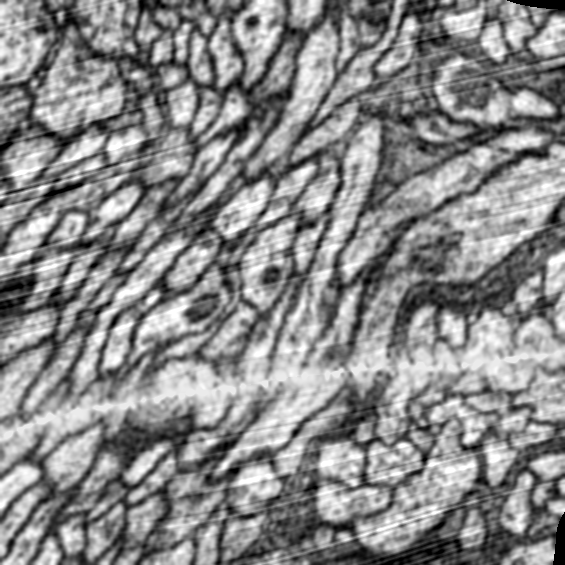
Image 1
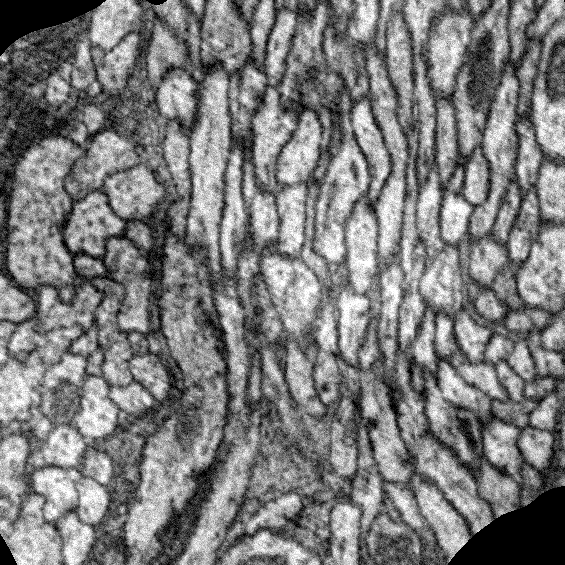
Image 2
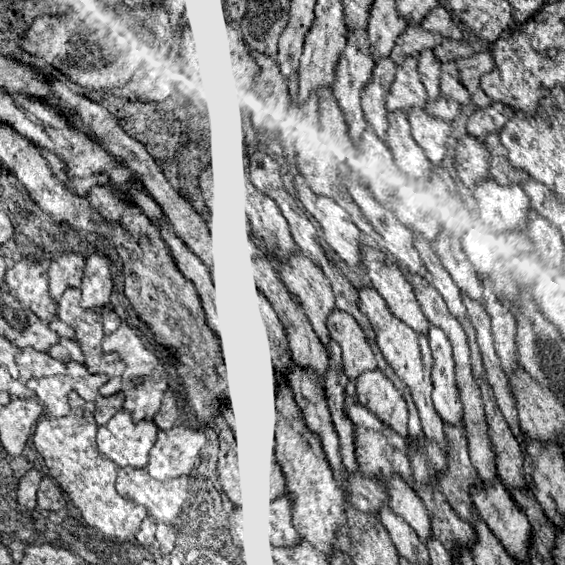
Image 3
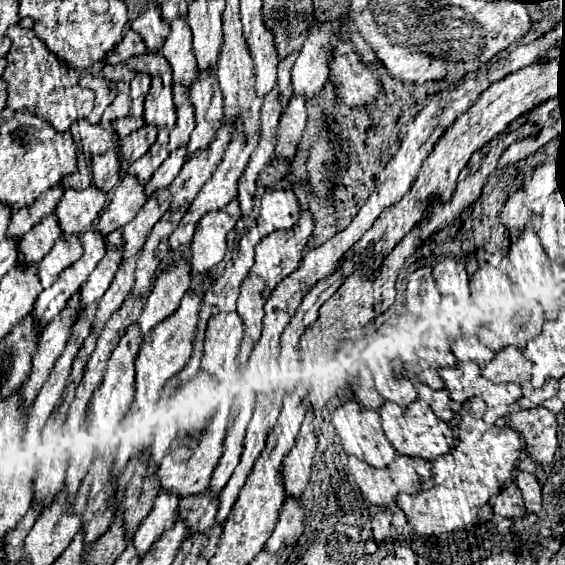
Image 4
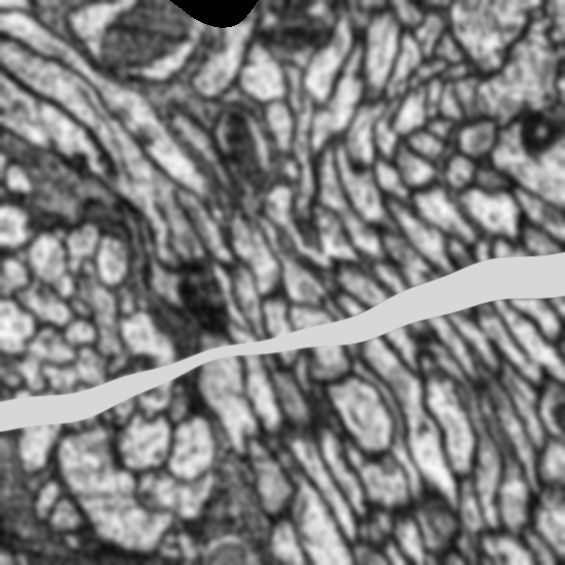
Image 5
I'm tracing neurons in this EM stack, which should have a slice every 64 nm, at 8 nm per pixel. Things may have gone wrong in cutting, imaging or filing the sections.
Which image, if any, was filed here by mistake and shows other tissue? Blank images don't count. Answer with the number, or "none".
none

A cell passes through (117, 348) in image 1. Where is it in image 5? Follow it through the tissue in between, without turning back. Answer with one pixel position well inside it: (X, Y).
(459, 439)

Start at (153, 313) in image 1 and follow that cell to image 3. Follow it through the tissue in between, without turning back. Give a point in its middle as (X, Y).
(409, 355)

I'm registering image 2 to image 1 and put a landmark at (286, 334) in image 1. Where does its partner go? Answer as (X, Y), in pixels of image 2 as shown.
(248, 268)

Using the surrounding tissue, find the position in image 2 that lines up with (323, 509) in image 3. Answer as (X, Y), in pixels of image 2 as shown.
(208, 73)

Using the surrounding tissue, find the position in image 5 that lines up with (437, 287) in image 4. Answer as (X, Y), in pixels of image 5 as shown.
(97, 254)

